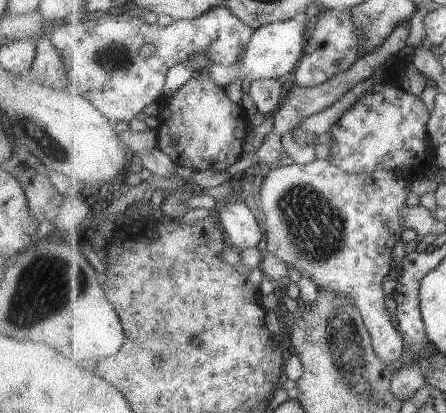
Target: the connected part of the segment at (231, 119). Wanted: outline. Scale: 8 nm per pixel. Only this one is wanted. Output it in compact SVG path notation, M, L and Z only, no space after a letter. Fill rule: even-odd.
M196 52L188 56L188 62L196 66L196 72L192 74L190 80L176 95L161 104L160 114L158 115L159 126L157 128L157 146L160 146L167 156L170 156L176 165L188 167L190 169L217 170L224 172L228 170L234 162L240 160L244 150L244 138L248 134L249 116L246 115L244 108L236 102L232 102L224 90L216 82L216 78L210 78L210 68L214 66L210 53Z

